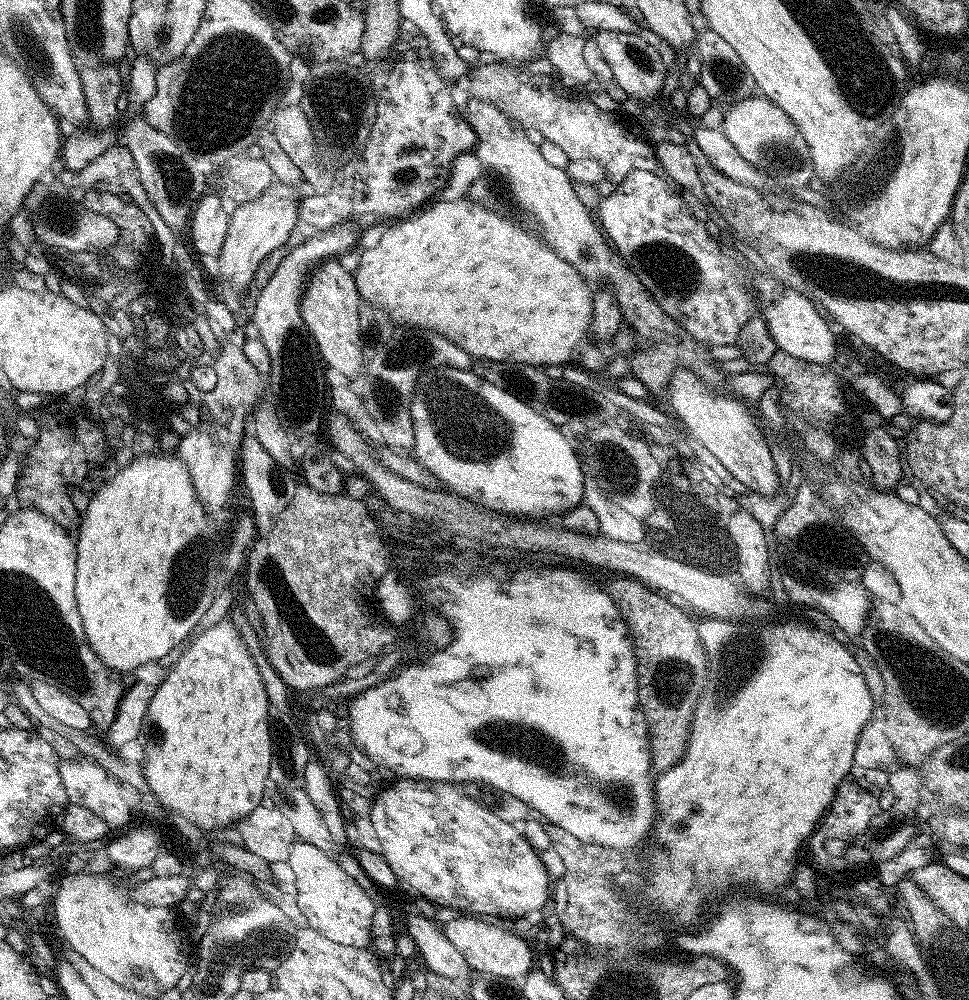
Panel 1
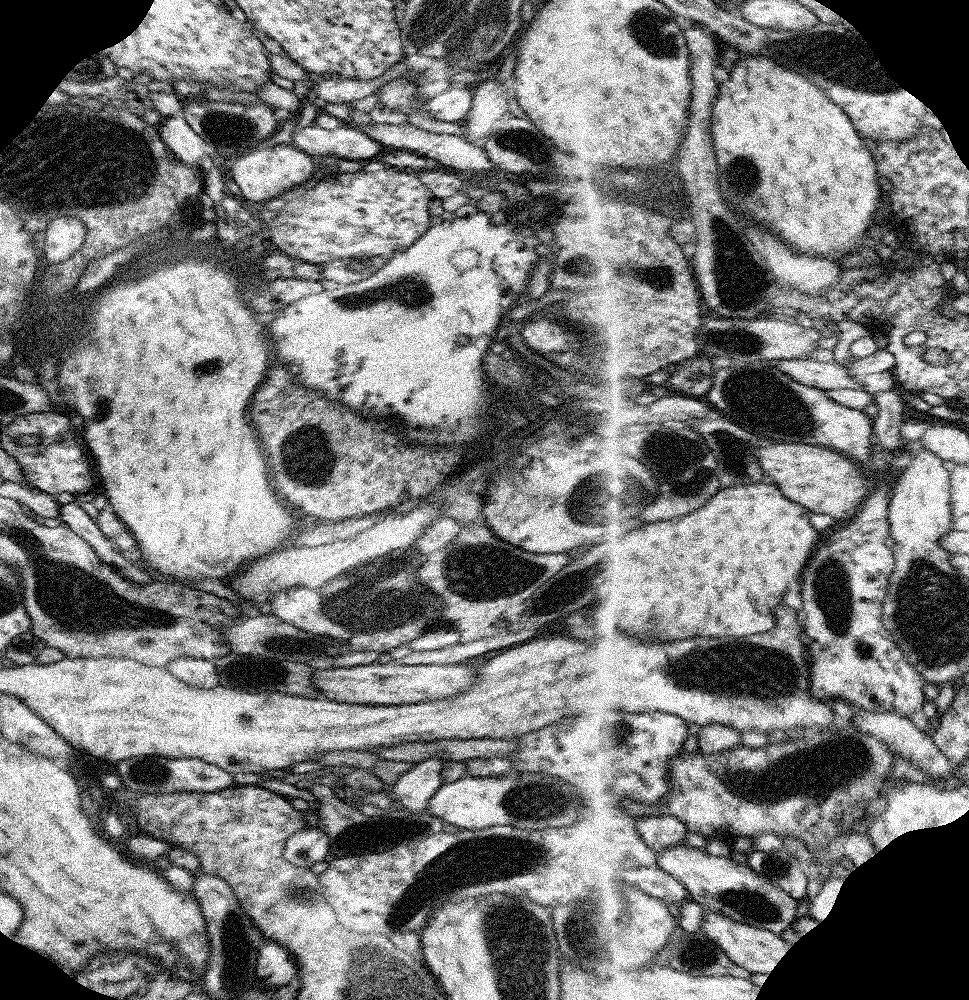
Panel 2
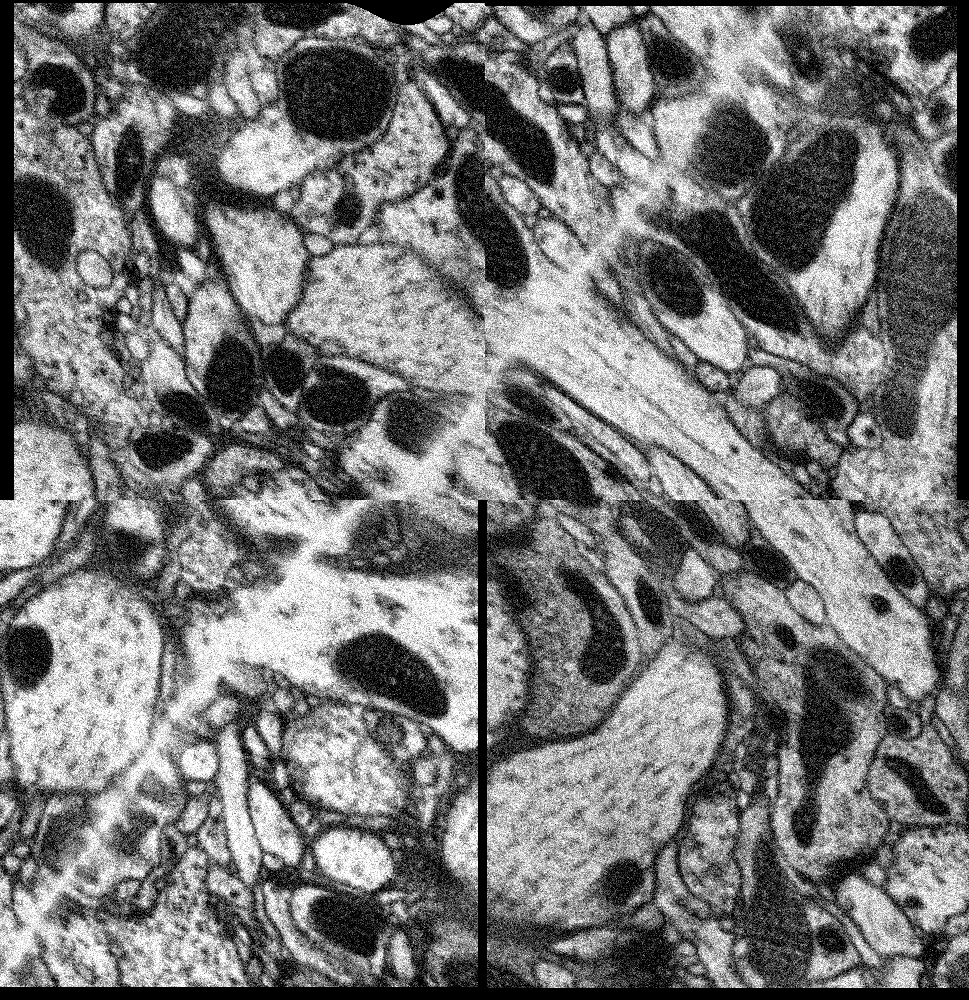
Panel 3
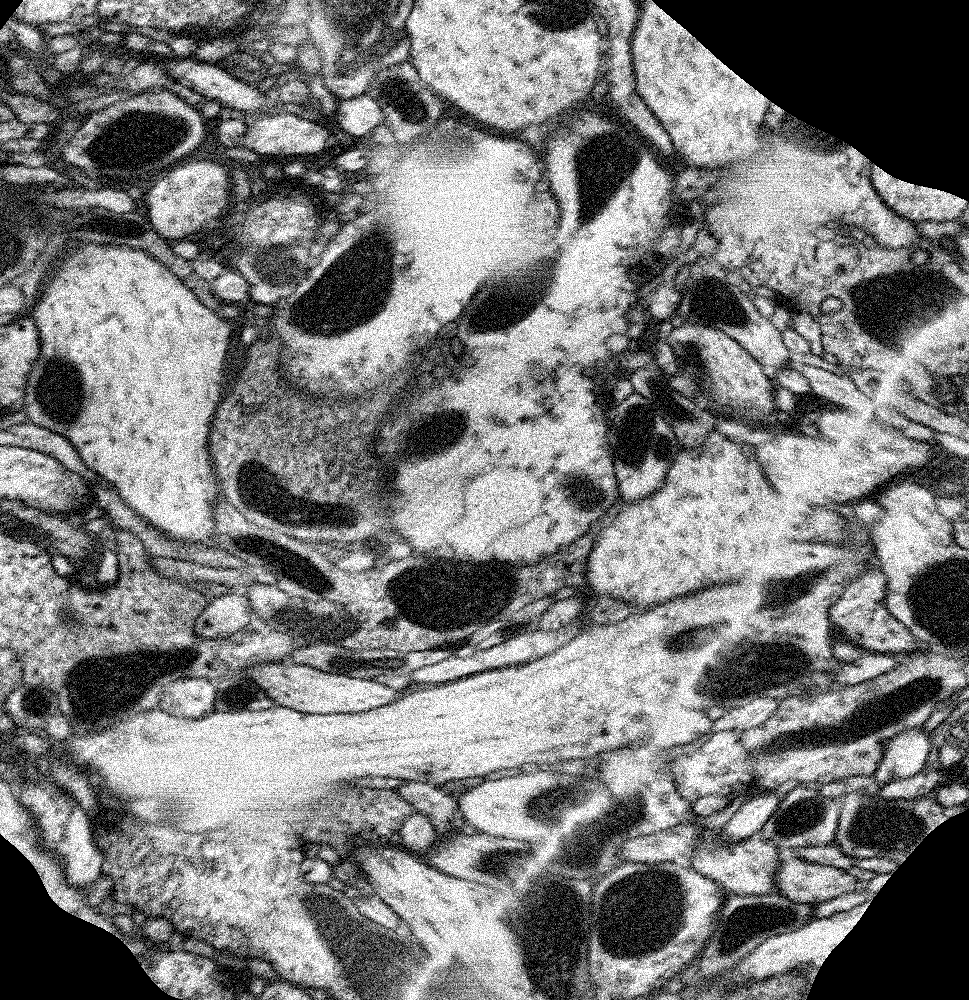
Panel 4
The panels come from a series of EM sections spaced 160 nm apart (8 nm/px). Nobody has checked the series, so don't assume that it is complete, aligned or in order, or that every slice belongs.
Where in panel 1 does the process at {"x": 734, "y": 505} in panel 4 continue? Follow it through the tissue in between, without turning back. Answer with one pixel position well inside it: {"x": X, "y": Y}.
{"x": 455, "y": 268}

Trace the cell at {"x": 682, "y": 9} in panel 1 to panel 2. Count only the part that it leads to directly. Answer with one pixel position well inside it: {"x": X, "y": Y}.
{"x": 764, "y": 951}

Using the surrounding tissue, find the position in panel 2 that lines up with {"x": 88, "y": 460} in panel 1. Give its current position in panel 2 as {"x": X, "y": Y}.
{"x": 918, "y": 218}

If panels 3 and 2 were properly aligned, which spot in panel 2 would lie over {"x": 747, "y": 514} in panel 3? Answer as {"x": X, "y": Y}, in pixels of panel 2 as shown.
{"x": 305, "y": 692}

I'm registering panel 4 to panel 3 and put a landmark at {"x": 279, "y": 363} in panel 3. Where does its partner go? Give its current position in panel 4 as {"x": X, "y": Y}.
{"x": 699, "y": 427}

